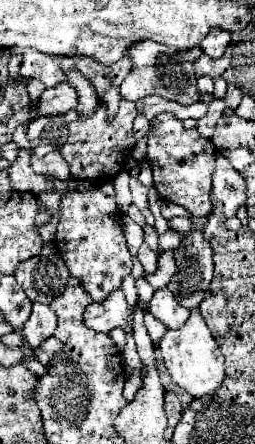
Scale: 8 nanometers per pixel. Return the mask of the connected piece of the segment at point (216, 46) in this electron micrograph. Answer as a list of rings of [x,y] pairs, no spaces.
[[[214,29],[214,31],[208,33],[208,37],[206,37],[204,41],[200,41],[198,47],[200,47],[208,57],[218,59],[218,57],[224,55],[224,49],[226,49],[230,43],[232,43],[230,33],[222,31],[222,29]]]

